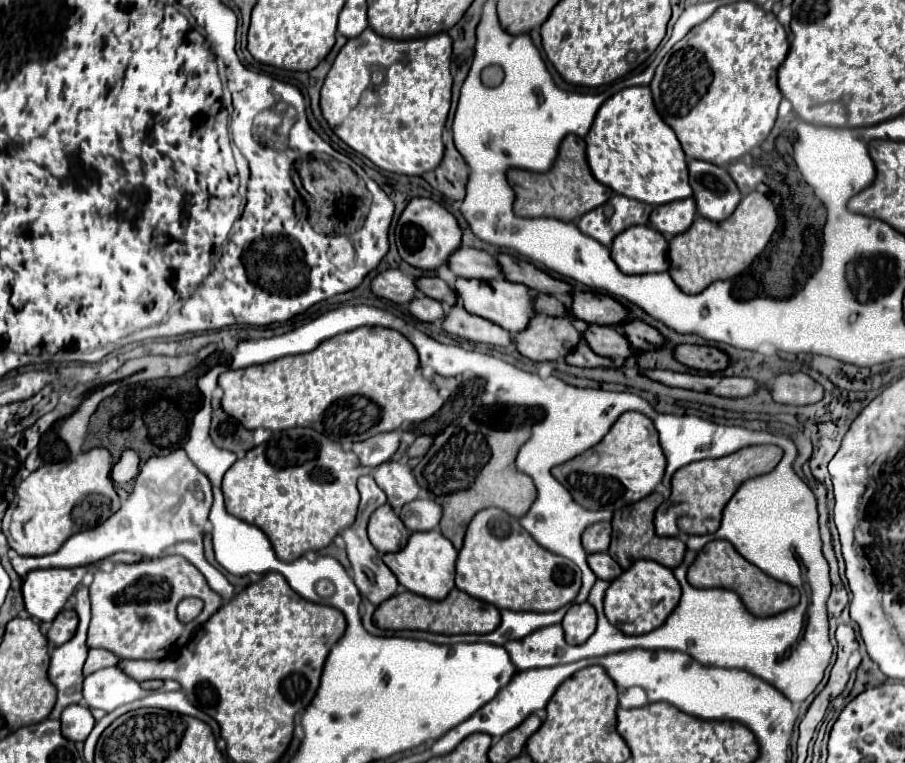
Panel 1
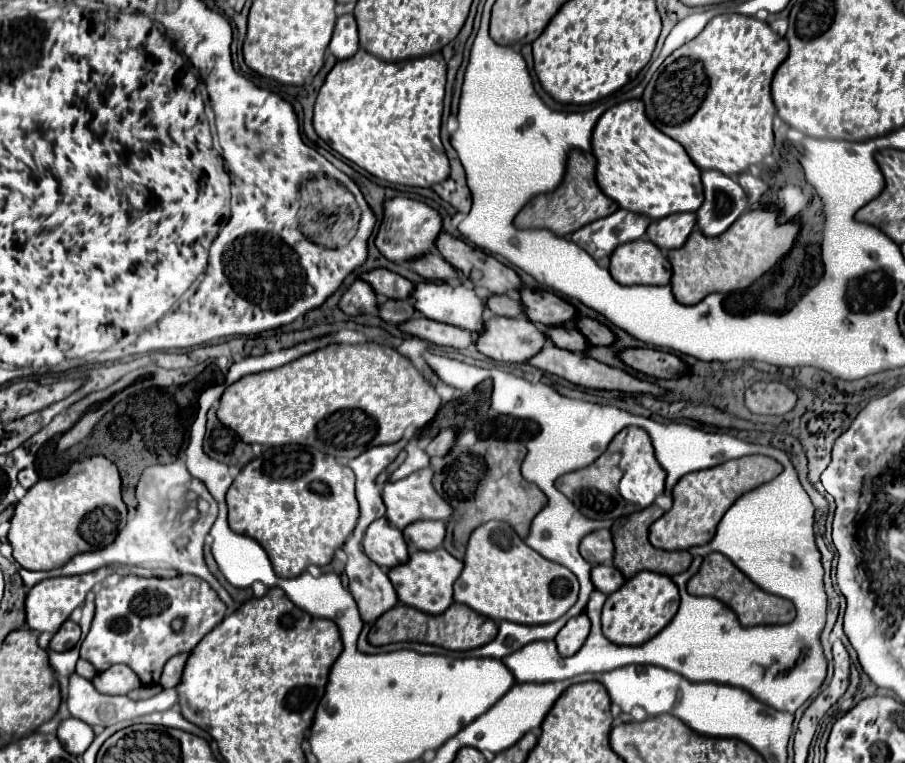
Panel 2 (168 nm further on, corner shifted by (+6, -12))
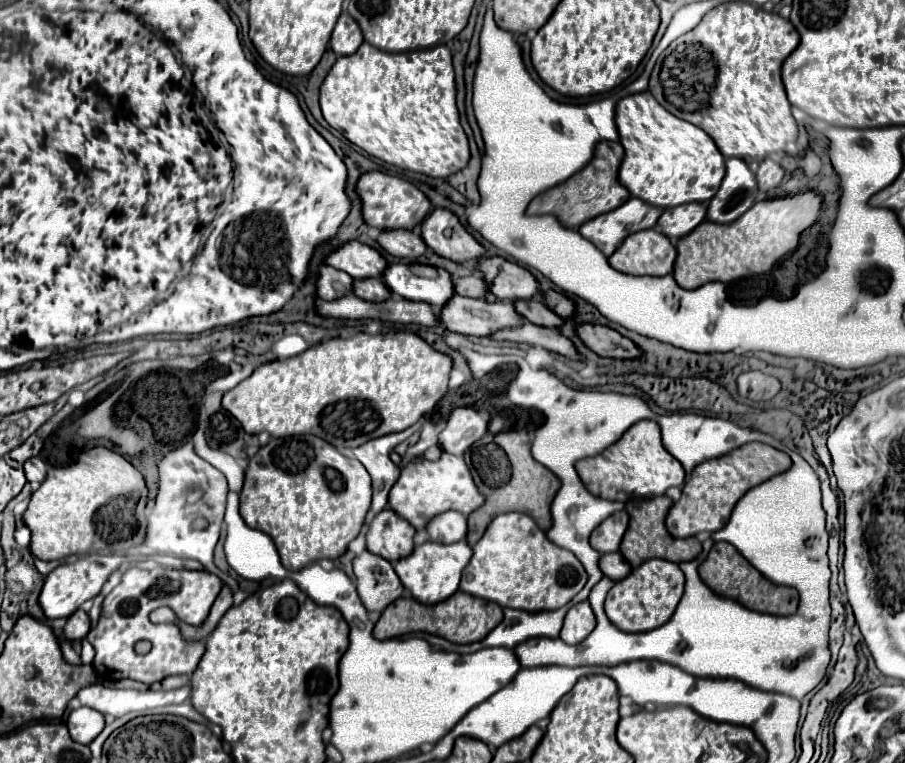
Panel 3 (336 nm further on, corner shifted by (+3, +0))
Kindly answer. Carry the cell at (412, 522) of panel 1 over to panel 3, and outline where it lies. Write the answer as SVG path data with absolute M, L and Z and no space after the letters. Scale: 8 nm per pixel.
M444 512L430 520L426 532L430 534L430 540L442 542L442 544L454 544L466 538L468 524L466 516L460 512Z

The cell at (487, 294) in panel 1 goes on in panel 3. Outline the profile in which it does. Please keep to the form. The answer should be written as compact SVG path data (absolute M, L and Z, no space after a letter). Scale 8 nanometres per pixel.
M390 264L382 278L392 294L414 302L426 302L434 308L454 296L452 278L444 270L438 270L434 278L424 278L414 274L408 264Z

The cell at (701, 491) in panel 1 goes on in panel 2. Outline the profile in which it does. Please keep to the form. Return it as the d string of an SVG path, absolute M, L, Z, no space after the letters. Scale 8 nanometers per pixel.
M743 456L683 476L673 488L673 508L651 526L649 542L661 550L685 550L707 544L715 536L715 528L727 508L741 494L773 480L777 474L781 474L781 470L781 464L769 456Z

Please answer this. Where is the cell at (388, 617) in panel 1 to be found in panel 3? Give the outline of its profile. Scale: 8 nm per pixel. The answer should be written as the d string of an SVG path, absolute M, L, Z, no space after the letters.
M458 590L448 600L432 604L432 606L420 604L414 598L398 598L398 602L392 602L382 612L380 620L374 626L374 636L378 640L388 640L402 634L410 634L410 632L428 632L456 644L470 644L470 642L482 640L490 630L494 630L494 626L498 626L498 622L502 622L502 608L498 604Z

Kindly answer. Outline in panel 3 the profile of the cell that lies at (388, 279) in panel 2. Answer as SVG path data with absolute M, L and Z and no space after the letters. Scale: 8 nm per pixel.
M356 240L332 250L324 258L324 264L350 274L352 278L380 278L384 268L388 266L378 250Z

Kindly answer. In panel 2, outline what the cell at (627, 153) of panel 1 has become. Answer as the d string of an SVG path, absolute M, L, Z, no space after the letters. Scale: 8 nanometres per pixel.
M625 100L609 108L593 130L591 148L597 160L597 184L619 208L659 220L675 212L695 212L703 202L699 168L693 166L679 142L667 138L647 120L641 100Z

